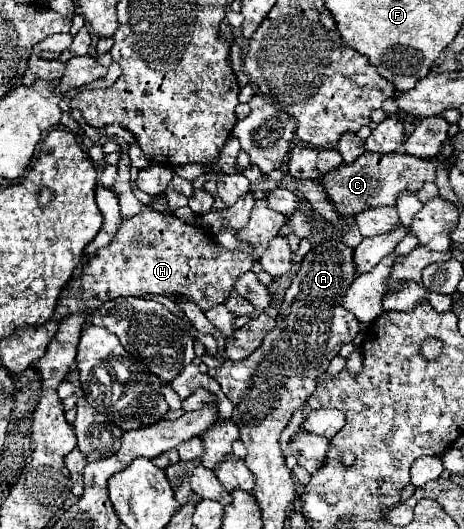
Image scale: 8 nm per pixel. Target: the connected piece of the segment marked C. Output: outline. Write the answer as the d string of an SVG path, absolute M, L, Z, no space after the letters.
M365 152L359 160L335 168L321 180L321 184L325 186L329 198L335 202L337 212L347 216L355 214L355 210L363 210L363 206L395 206L395 200L403 190L417 192L423 182L433 182L435 166L437 158L431 158L431 162L423 162L421 158L411 158L409 154Z

